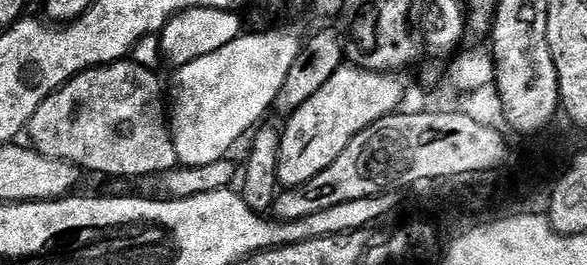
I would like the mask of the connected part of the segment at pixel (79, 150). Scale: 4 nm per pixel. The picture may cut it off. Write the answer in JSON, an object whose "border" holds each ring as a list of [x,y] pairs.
{"border":[[[132,61],[87,68],[51,93],[27,123],[26,132],[30,134],[31,147],[44,157],[77,164],[85,171],[116,176],[160,176],[177,167],[175,147],[166,117],[164,86],[150,69]]]}

